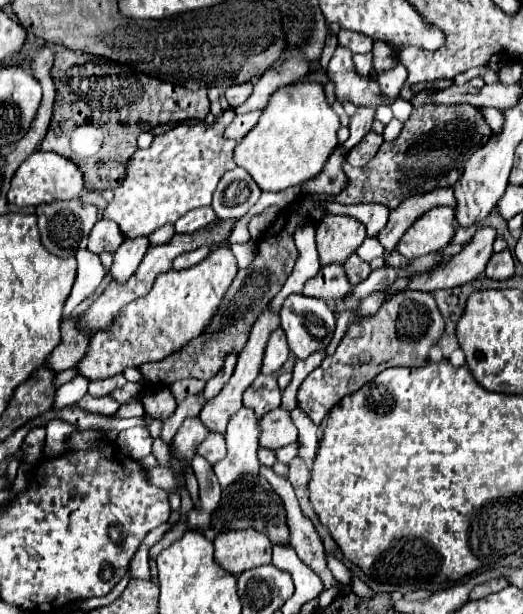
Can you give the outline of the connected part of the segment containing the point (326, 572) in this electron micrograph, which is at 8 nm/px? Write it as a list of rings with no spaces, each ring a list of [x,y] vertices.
[[[260,449],[258,451],[258,457],[260,457],[260,475],[262,477],[266,477],[268,479],[268,483],[272,485],[272,489],[280,495],[280,499],[282,499],[282,503],[284,503],[284,509],[286,509],[286,523],[288,523],[288,531],[290,531],[290,545],[296,549],[296,553],[298,553],[298,557],[300,557],[300,561],[302,563],[306,563],[320,579],[322,579],[322,585],[324,585],[324,589],[330,589],[332,585],[338,585],[340,589],[342,589],[342,593],[350,593],[350,587],[346,587],[346,585],[340,585],[336,579],[334,579],[334,575],[330,573],[330,569],[328,569],[328,565],[326,565],[326,557],[324,557],[324,547],[322,547],[322,541],[320,541],[320,537],[318,537],[318,533],[316,533],[316,529],[314,529],[314,525],[312,525],[312,521],[308,519],[308,517],[304,517],[302,515],[302,511],[300,511],[300,505],[298,505],[298,499],[296,499],[296,495],[294,495],[294,491],[292,491],[292,485],[288,483],[288,479],[286,477],[280,477],[280,475],[276,475],[274,471],[272,471],[272,463],[276,461],[276,453],[272,451],[272,449]]]

